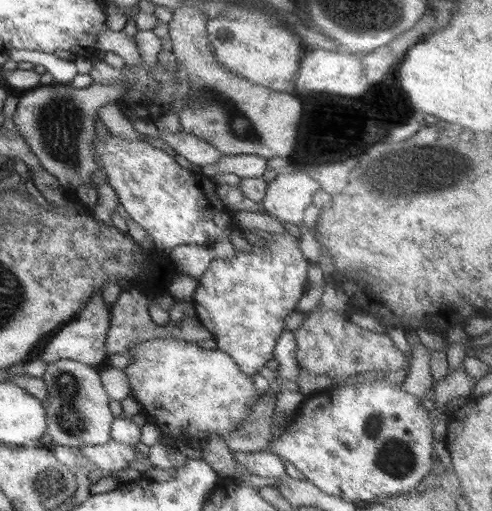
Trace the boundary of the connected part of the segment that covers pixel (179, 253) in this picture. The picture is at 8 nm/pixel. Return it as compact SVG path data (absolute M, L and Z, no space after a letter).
M201 244L176 245L170 255L173 270L195 278L202 276L207 271L213 259L210 250Z

